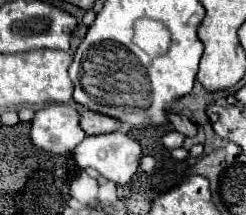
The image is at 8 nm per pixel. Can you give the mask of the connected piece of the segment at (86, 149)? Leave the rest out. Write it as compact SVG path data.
M123 131L85 137L73 151L79 169L95 169L105 179L125 185L139 169L141 145Z

